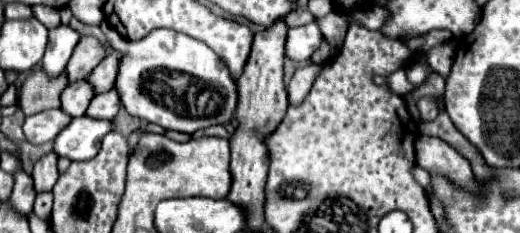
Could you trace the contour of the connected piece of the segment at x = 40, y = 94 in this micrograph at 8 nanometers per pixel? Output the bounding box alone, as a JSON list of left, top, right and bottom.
[18,68,68,116]

